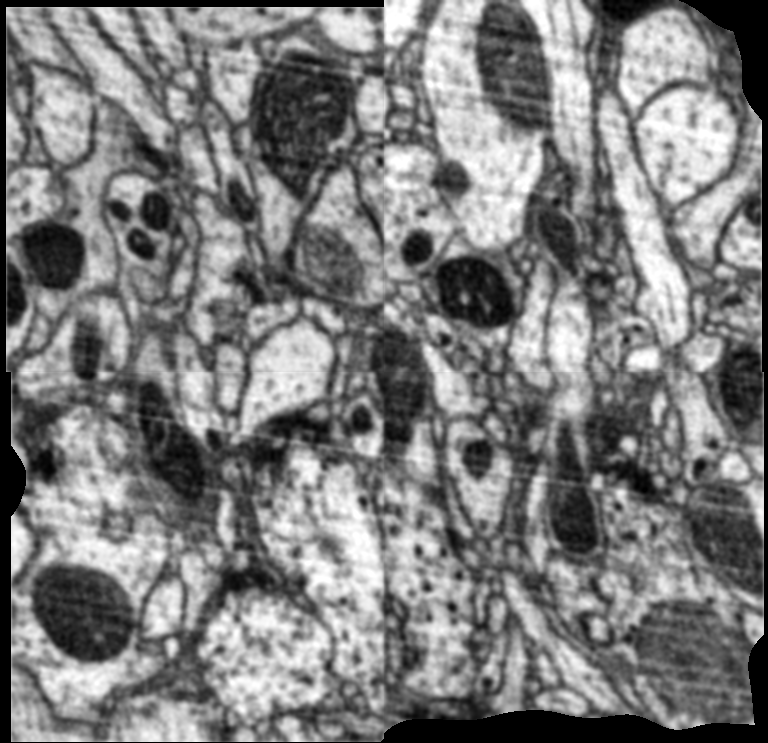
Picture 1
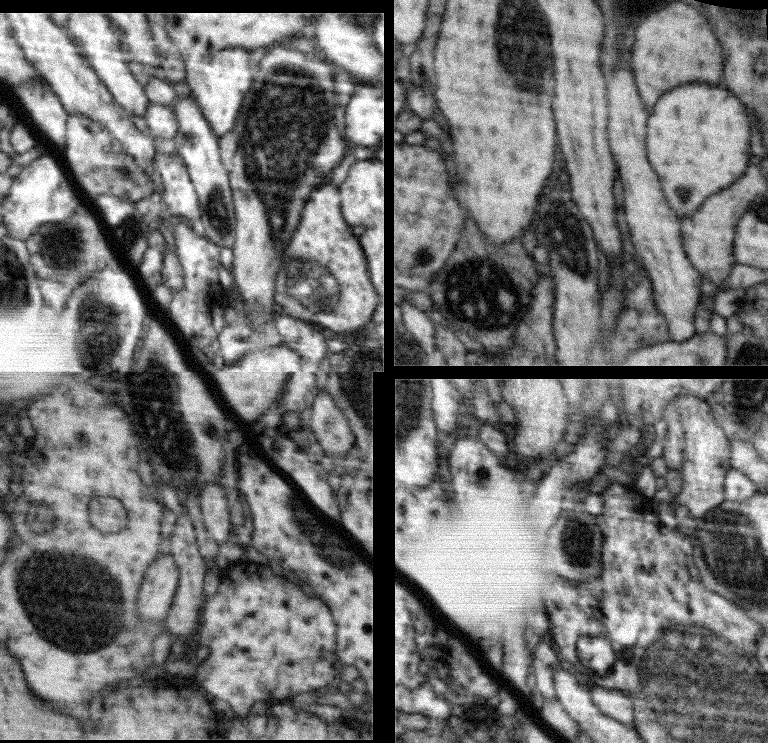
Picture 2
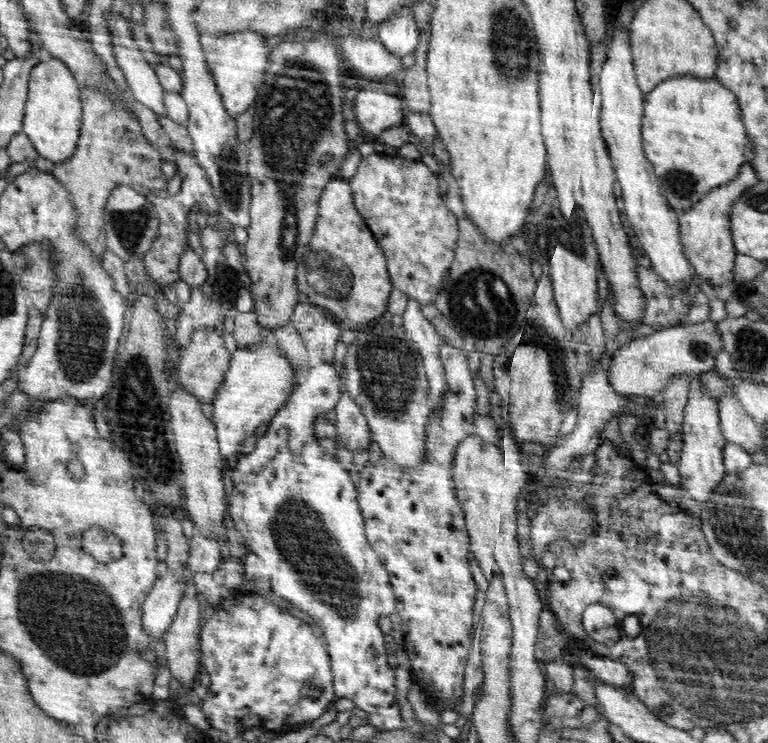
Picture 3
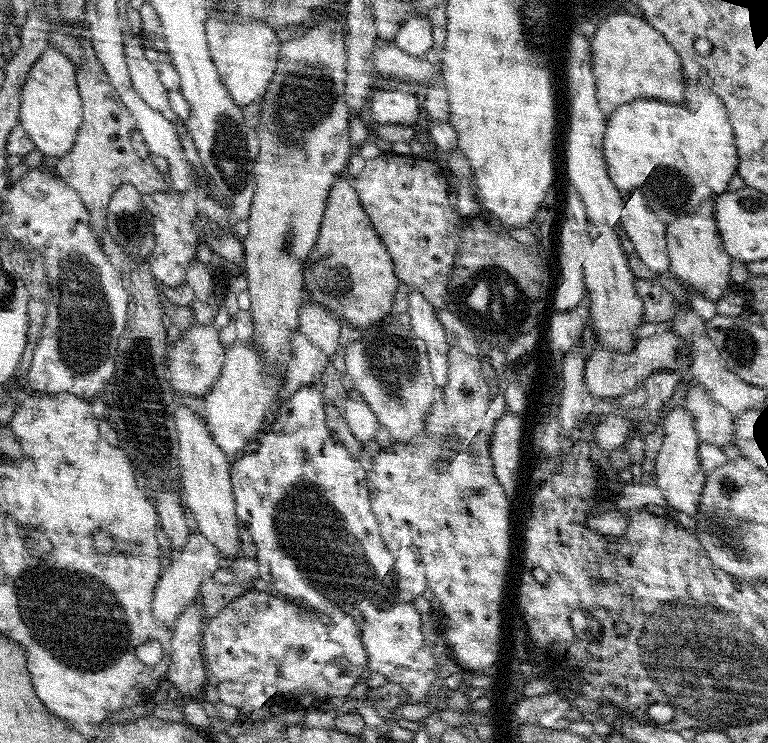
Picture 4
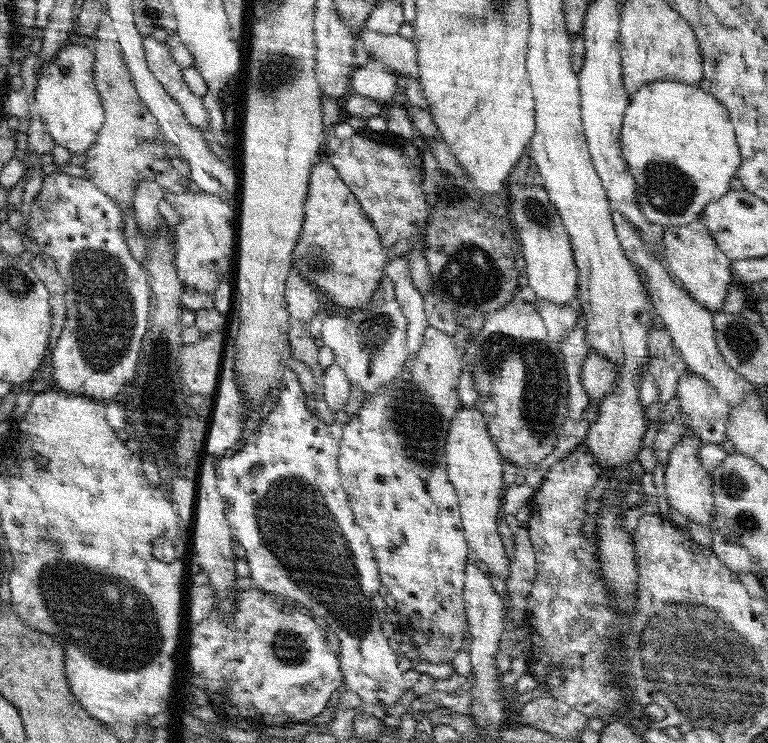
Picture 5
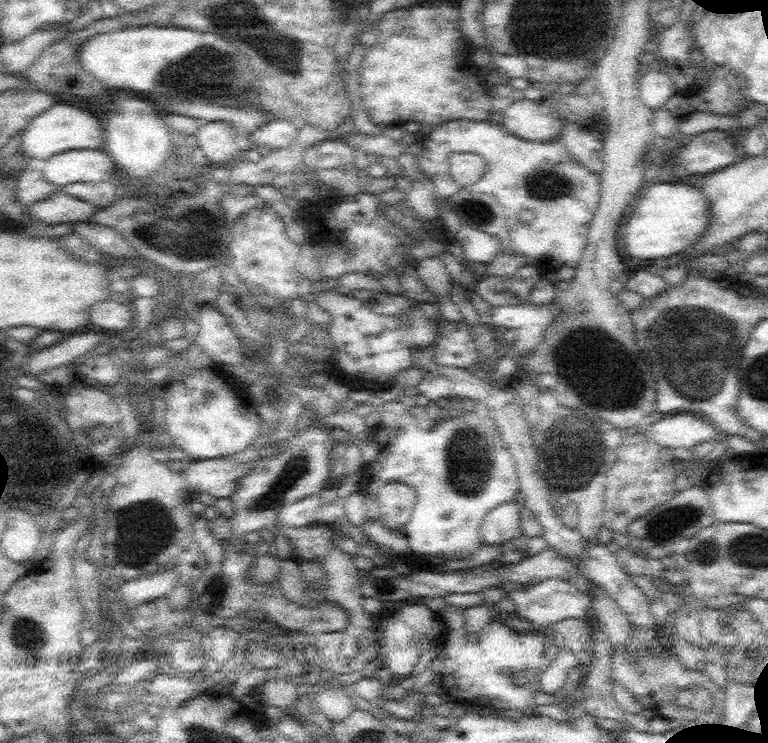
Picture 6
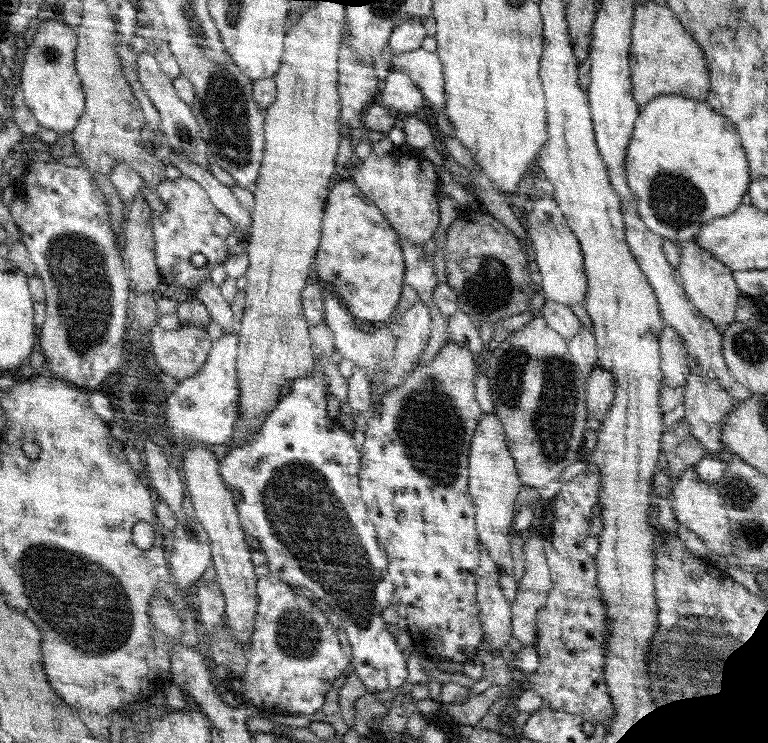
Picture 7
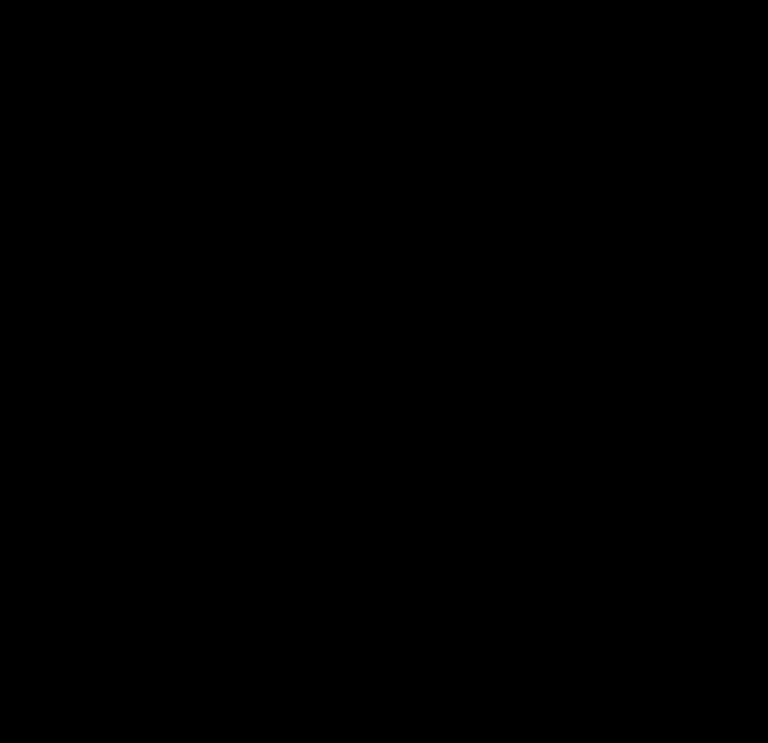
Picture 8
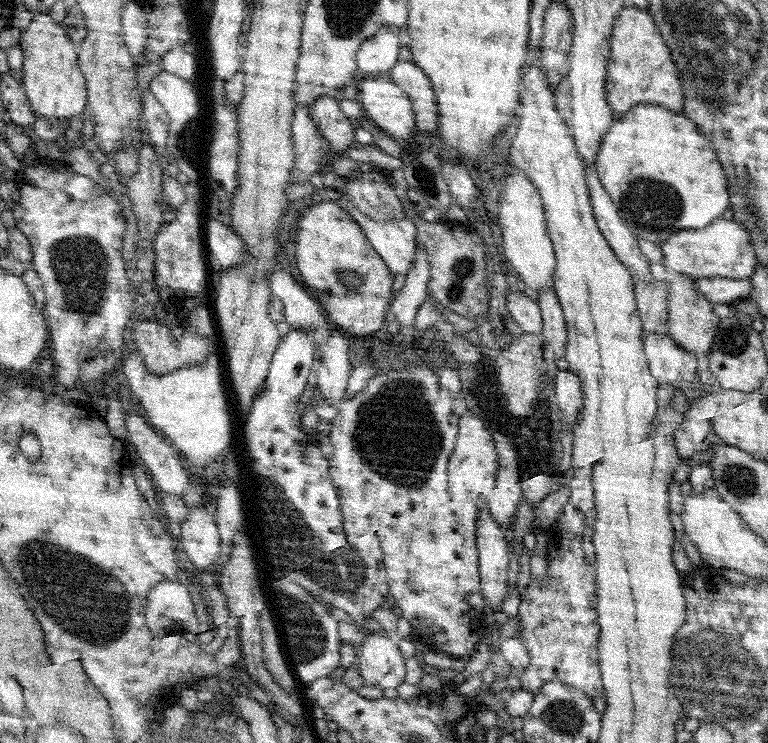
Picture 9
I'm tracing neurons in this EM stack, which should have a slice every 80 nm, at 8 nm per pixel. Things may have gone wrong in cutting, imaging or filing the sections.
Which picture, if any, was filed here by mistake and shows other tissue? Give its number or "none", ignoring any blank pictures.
6

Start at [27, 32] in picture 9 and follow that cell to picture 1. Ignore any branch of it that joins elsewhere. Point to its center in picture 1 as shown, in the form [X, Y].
[62, 108]

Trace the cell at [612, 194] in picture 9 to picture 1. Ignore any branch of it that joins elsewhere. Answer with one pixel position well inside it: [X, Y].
[688, 140]

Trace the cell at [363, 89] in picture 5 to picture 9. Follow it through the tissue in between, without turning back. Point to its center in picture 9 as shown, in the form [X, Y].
[381, 100]

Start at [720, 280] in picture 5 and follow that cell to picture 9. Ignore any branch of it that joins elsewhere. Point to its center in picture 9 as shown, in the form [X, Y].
[693, 323]

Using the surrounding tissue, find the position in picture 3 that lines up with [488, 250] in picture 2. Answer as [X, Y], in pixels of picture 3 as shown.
[484, 261]

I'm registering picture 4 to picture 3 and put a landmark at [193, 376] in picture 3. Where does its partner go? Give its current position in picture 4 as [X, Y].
[197, 374]

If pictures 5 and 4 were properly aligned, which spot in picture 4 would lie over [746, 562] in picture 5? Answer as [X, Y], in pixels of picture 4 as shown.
[748, 563]

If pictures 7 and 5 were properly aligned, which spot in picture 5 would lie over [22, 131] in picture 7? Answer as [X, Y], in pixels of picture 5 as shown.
[38, 143]

